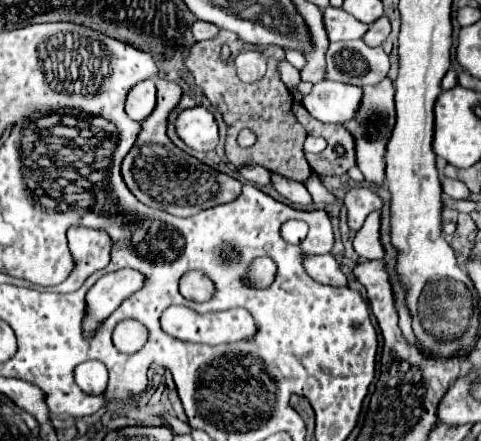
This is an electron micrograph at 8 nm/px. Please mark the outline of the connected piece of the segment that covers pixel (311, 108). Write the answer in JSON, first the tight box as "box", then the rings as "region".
{"box":[303,82,363,124],"region":[[[317,82],[313,90],[303,96],[303,106],[321,122],[341,124],[355,116],[363,90],[341,82]]]}

